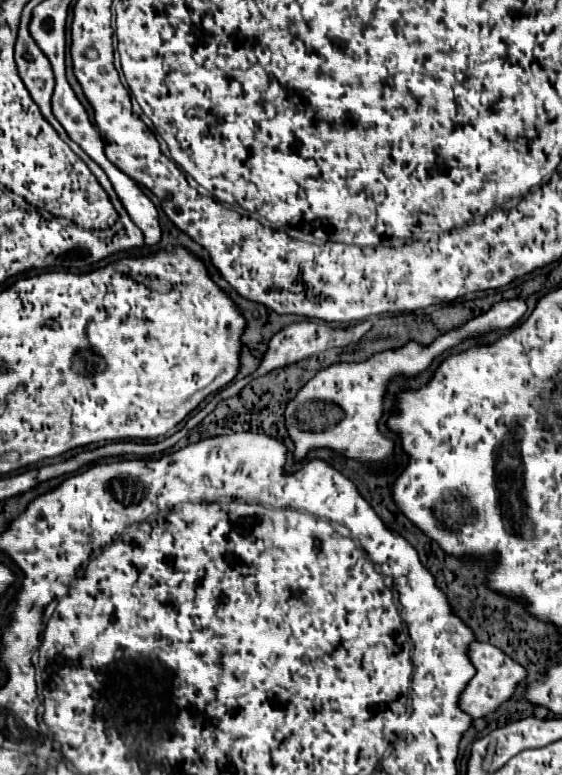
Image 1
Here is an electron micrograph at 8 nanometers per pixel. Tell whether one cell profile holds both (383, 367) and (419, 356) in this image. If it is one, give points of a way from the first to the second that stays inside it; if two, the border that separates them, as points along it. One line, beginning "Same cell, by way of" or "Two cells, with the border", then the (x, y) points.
Same cell, by way of (402, 361)

